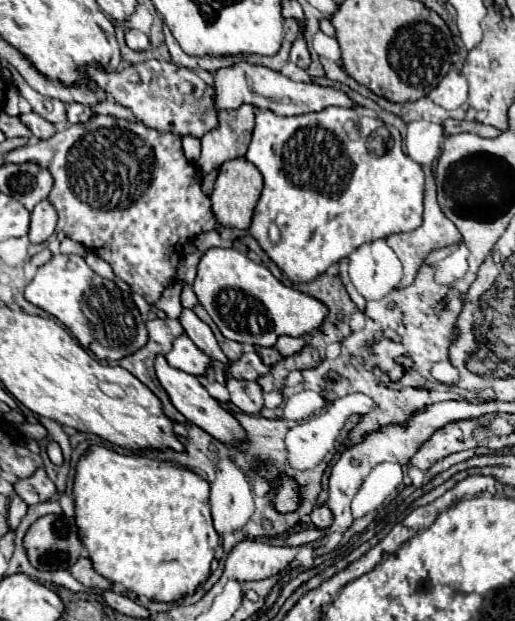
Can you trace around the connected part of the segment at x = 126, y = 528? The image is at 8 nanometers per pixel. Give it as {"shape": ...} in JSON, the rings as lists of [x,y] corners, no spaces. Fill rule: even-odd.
{"shape":[[[92,445],[76,465],[73,496],[78,537],[90,555],[94,571],[104,579],[120,583],[136,595],[172,603],[184,595],[192,595],[196,587],[210,577],[210,563],[220,545],[220,537],[212,525],[208,505],[210,485],[202,475],[170,467],[164,461],[140,455],[120,455],[102,445]]]}

